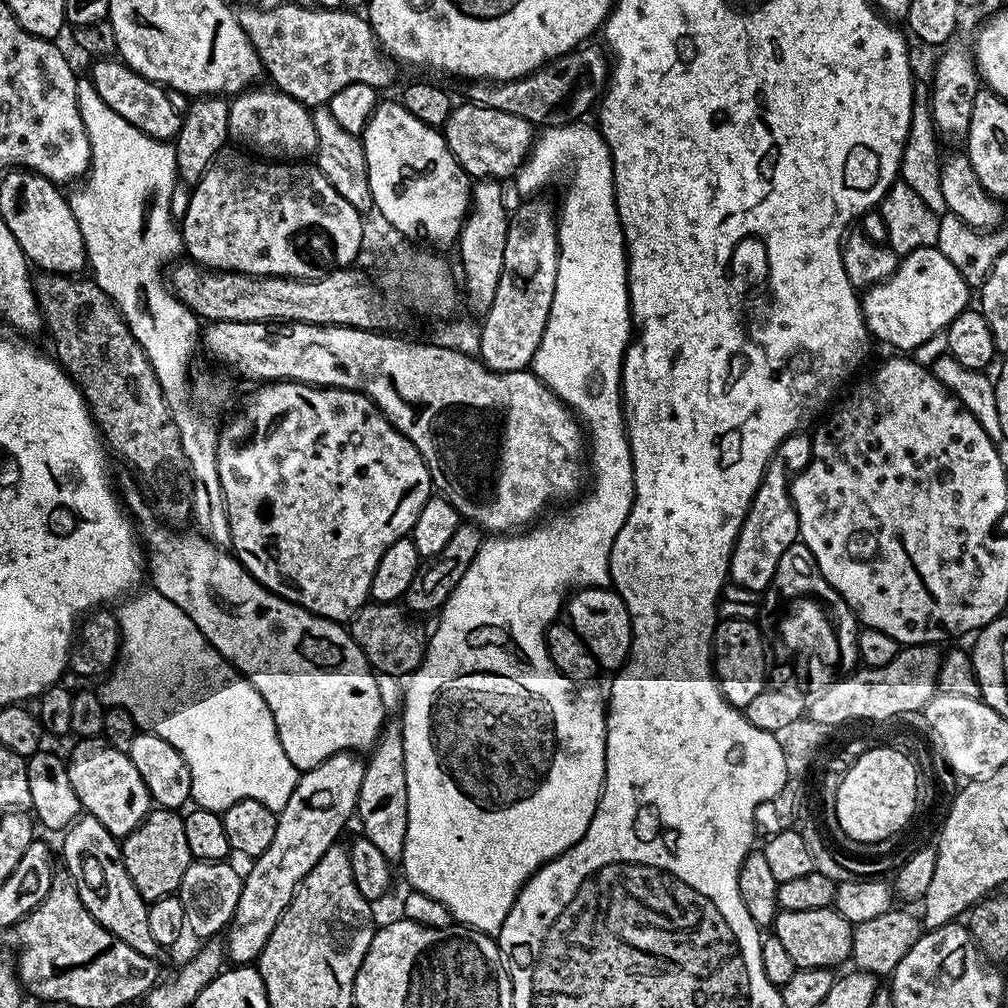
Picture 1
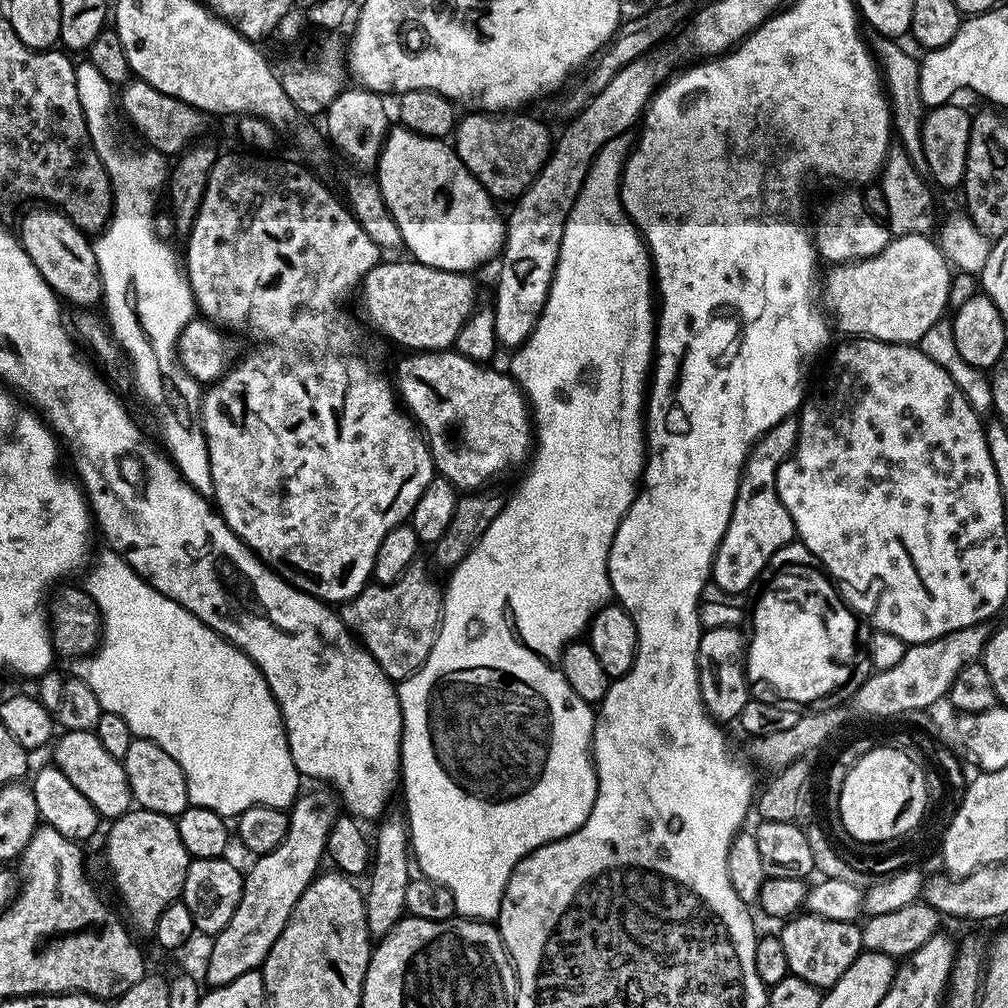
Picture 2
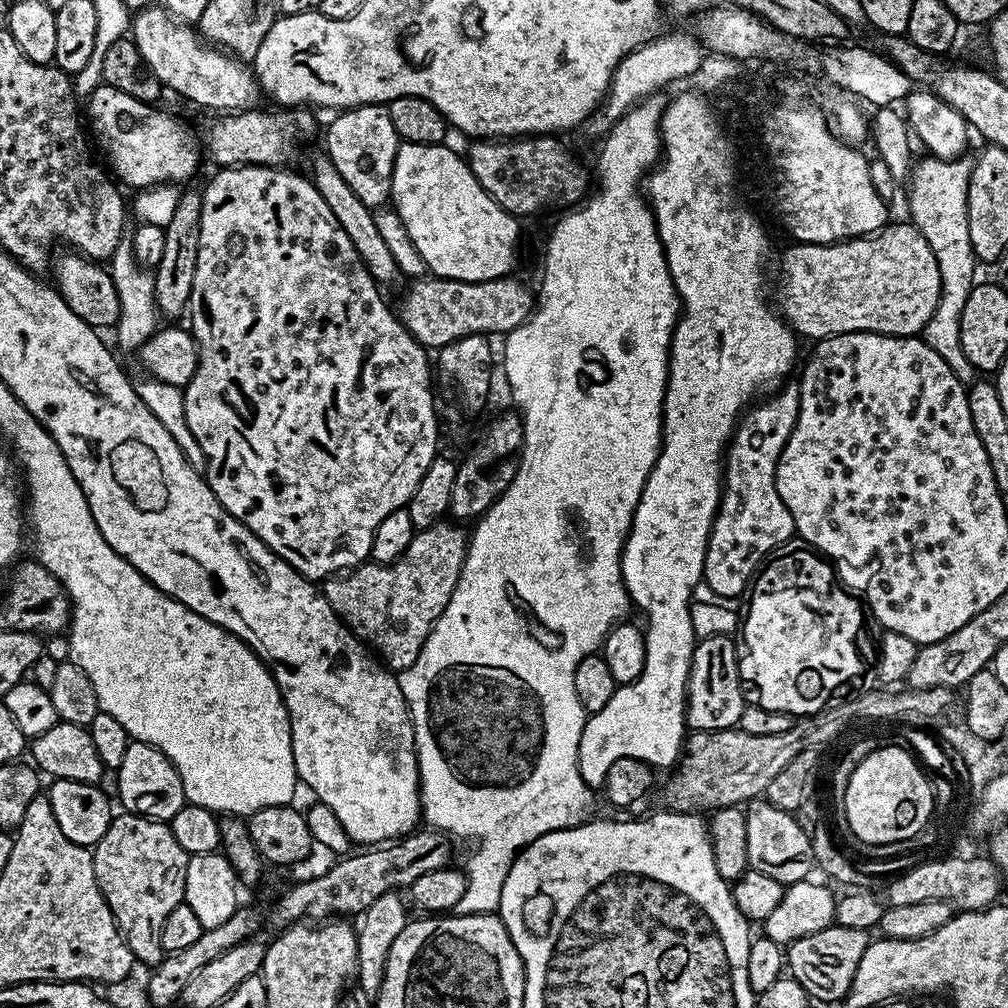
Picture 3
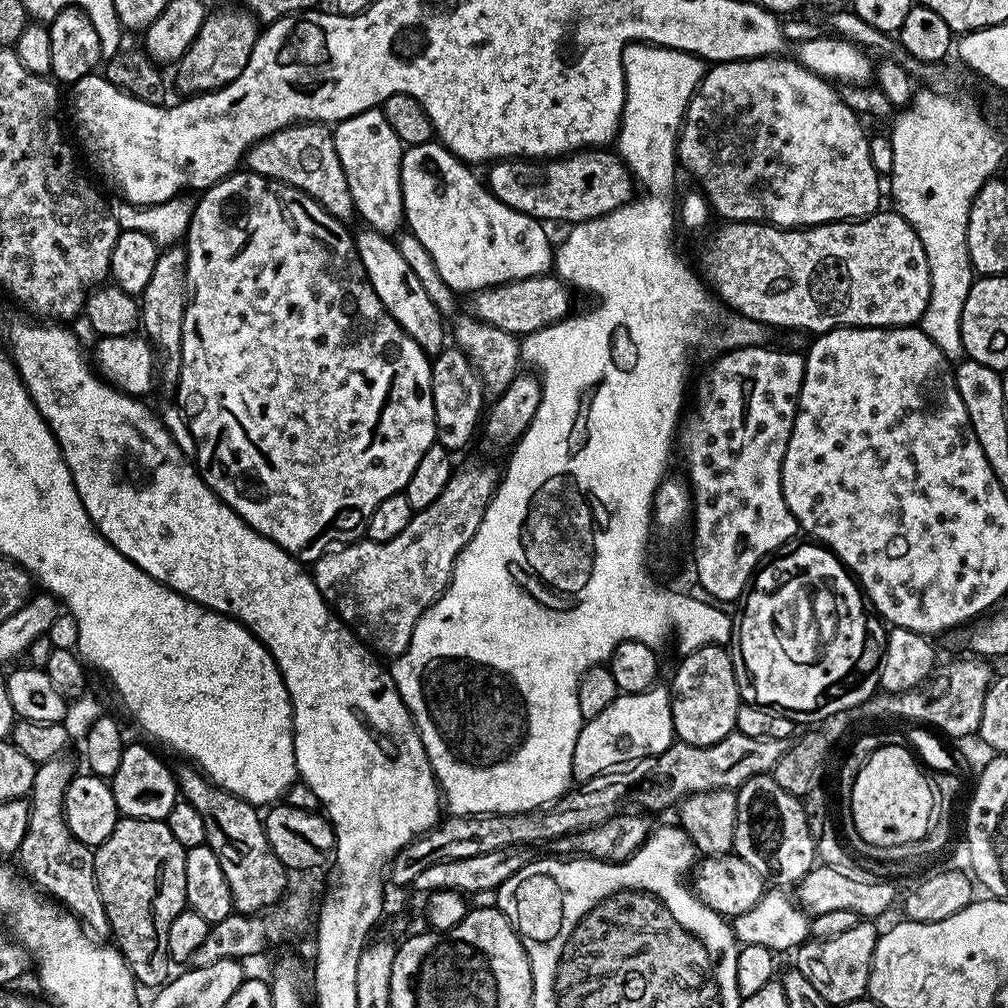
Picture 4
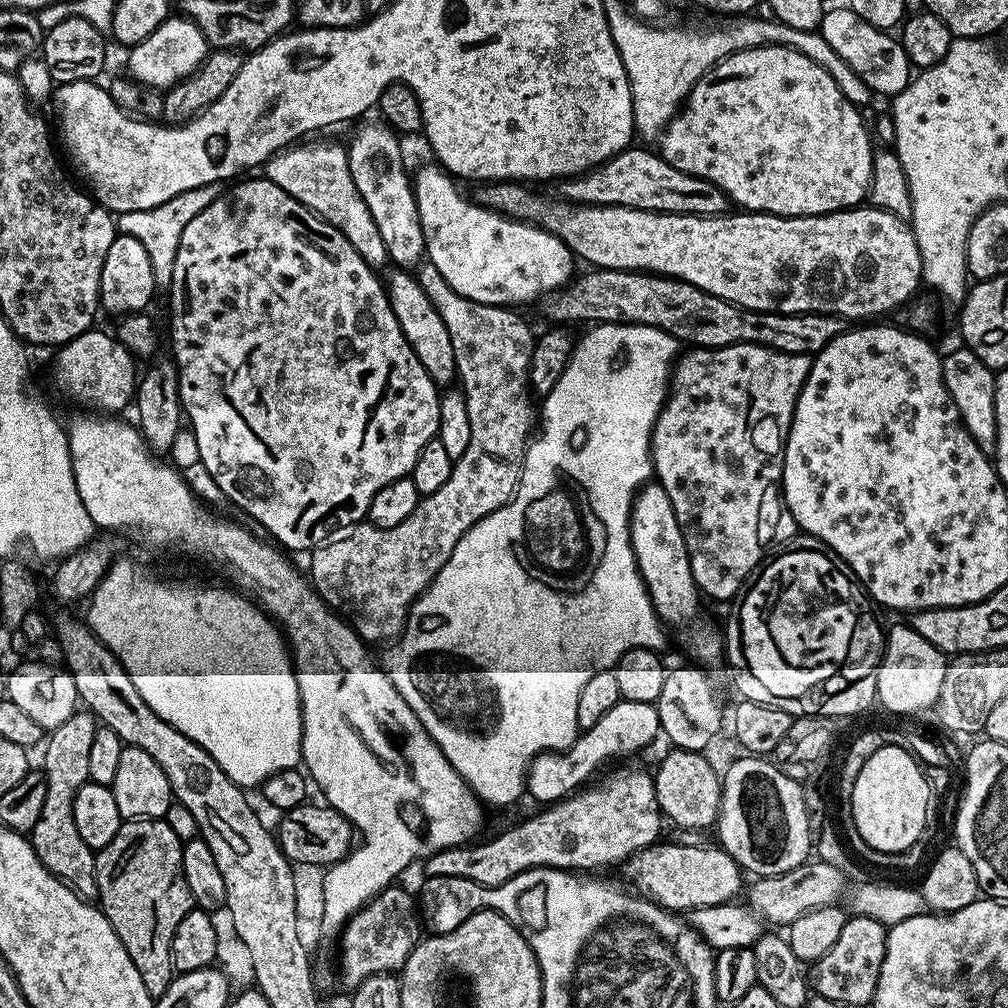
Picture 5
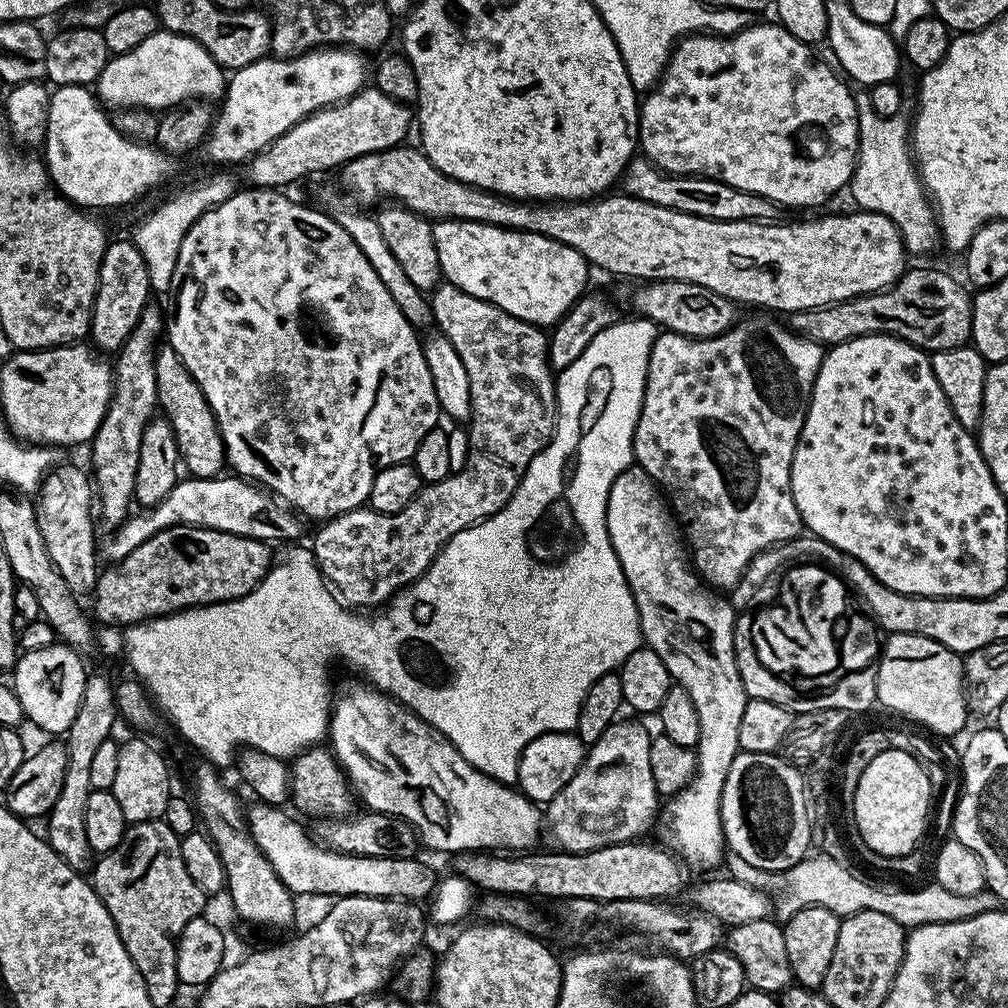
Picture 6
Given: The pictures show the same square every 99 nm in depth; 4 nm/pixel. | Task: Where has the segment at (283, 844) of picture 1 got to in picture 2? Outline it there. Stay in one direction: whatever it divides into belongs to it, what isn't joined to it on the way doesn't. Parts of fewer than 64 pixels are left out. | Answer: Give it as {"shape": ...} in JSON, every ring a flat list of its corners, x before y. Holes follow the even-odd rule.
{"shape":[[324,786,313,788,316,788,313,792,297,795,296,803,288,812,286,838,265,856,256,856,252,869,243,873,242,898,234,910,234,918,230,918,211,941,203,976,209,985,229,984,234,978,242,978,242,974,255,972,263,965,270,946,278,942,278,934,287,926,298,898,302,898,321,871,320,859,325,859,328,835,338,815,338,796]]}

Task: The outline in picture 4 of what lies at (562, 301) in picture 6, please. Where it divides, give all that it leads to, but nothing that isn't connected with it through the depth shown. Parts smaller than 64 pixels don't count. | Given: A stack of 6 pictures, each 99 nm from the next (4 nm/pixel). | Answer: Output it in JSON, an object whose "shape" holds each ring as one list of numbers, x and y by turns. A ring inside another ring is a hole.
{"shape":[[439,142,405,147,400,163,407,231,426,246,440,277,453,293,475,294,495,284,545,275,554,264,547,227,498,202,468,168]]}

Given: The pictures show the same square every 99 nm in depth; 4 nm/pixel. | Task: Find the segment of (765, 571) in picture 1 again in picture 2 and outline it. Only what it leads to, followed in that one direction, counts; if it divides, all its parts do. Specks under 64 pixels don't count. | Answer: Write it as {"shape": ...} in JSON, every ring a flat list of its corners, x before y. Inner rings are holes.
{"shape":[[788,416,760,437,748,453,744,473,740,475,734,510,730,514,730,526,726,526,726,534,712,563,711,583,717,584,724,592,747,593,770,562,771,556,791,543,796,536,794,522,786,506,782,506,778,498,776,475,778,466,782,466,782,462,795,450,799,433,799,419,796,416]]}

